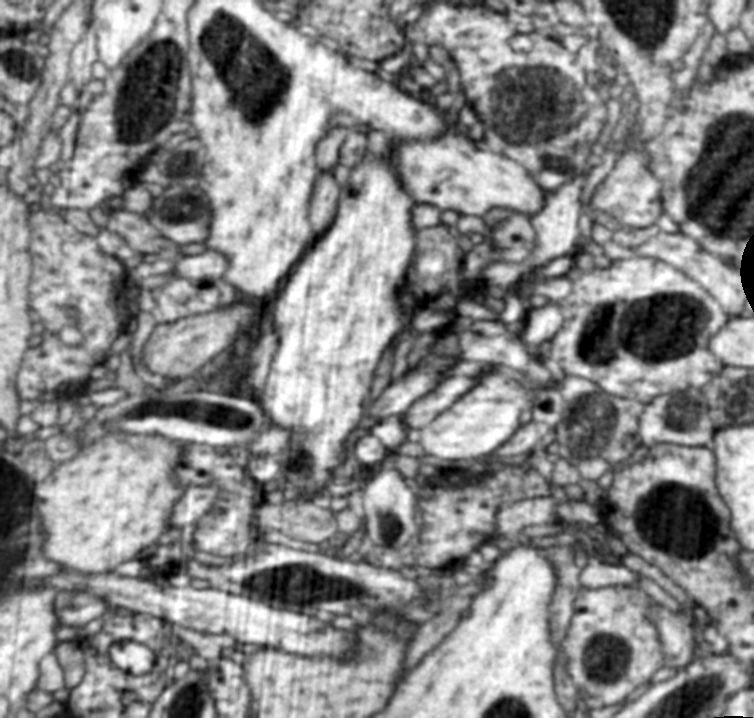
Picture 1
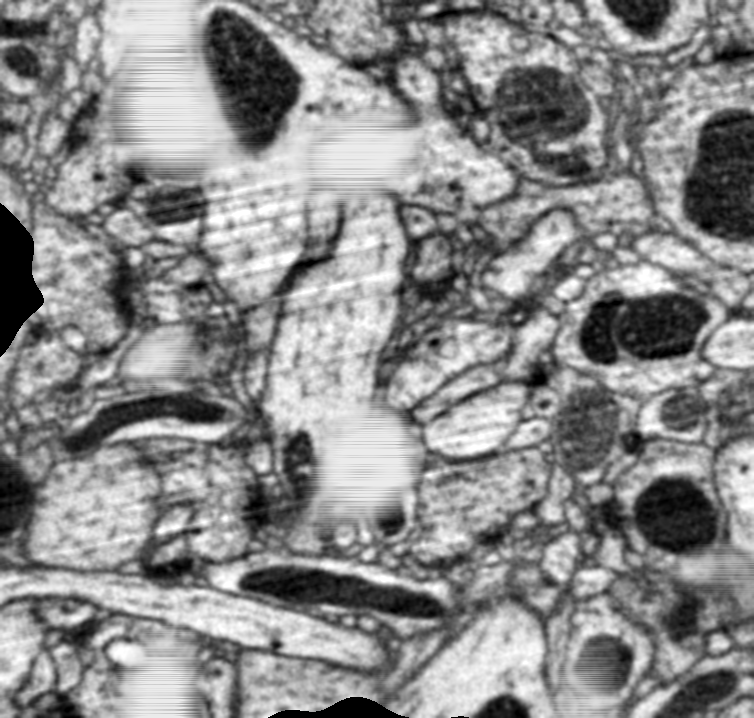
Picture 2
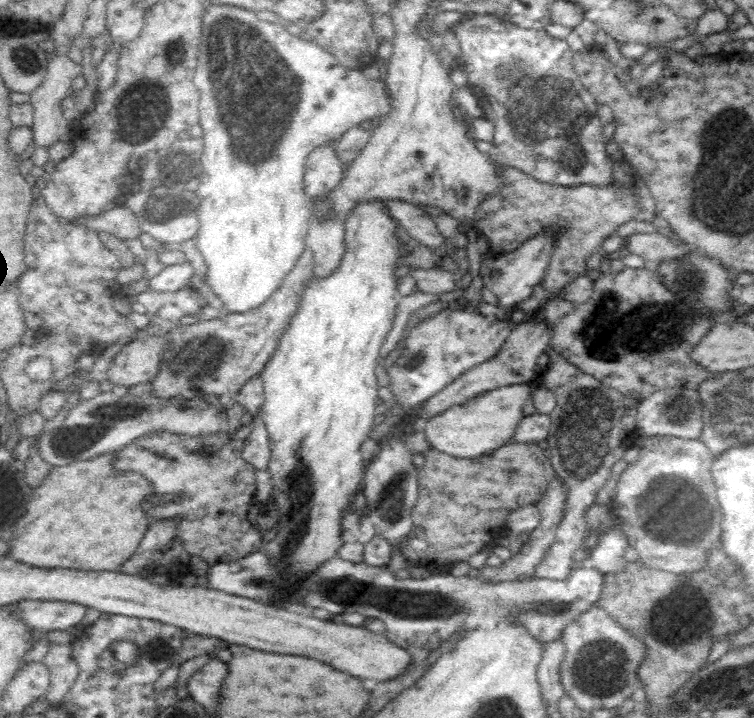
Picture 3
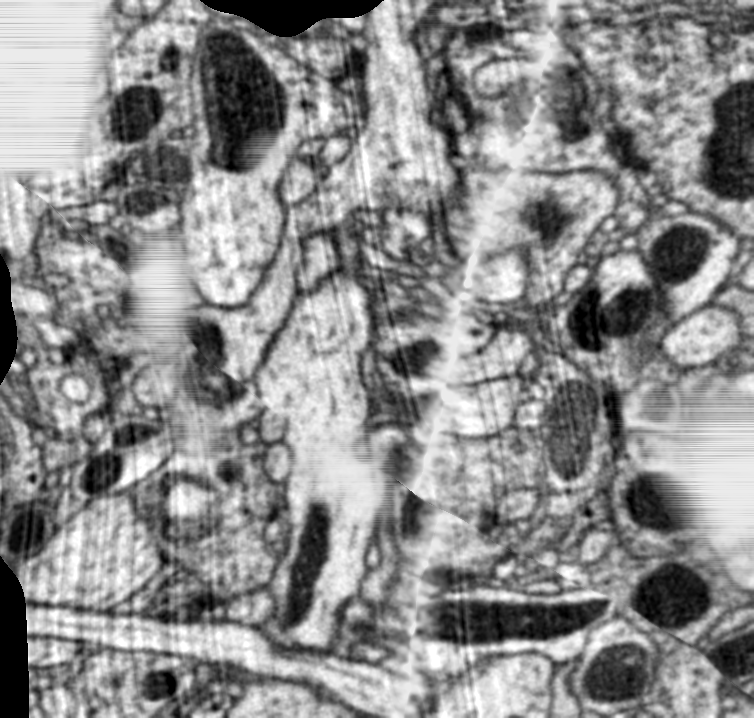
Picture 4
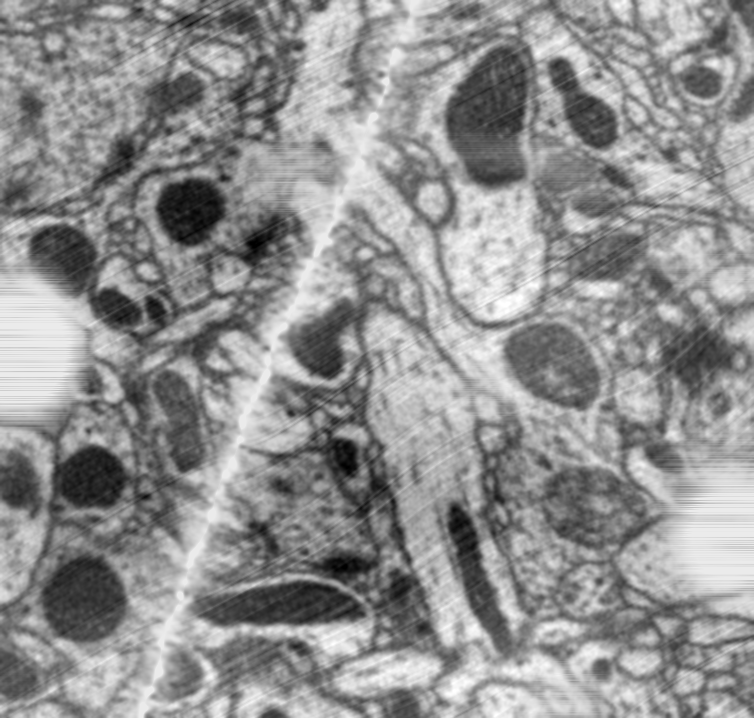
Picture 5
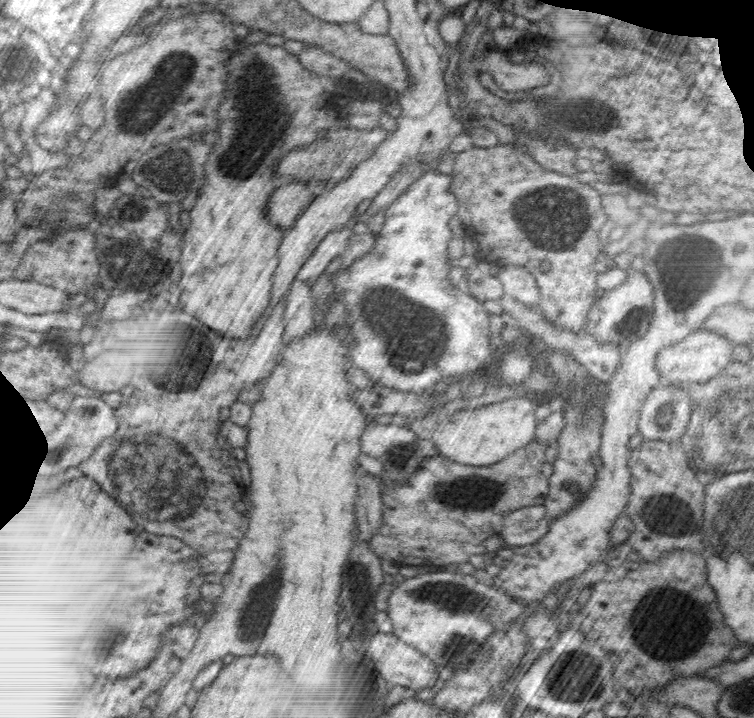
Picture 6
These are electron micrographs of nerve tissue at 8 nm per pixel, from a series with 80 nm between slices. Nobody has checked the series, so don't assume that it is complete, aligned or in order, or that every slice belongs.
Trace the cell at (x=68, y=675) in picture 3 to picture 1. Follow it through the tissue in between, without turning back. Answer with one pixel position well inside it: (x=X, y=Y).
(x=72, y=657)

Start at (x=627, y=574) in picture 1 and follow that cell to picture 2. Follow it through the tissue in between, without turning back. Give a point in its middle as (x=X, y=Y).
(x=586, y=582)

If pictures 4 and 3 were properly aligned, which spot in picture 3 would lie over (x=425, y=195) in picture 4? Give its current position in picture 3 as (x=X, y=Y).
(x=445, y=178)

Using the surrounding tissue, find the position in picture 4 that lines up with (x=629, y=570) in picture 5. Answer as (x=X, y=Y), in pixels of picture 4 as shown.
(x=135, y=575)

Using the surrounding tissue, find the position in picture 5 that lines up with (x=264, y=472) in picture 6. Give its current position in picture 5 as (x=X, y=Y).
(x=469, y=468)

